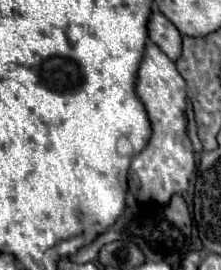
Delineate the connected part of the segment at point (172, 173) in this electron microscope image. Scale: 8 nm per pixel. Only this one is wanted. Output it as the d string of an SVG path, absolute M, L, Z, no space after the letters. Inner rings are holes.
M153 42L145 46L145 56L137 70L135 92L147 110L151 122L151 138L149 144L131 160L129 190L141 202L167 204L173 194L187 190L189 178L195 170L195 152L187 136L185 82L177 72L175 62L167 58L167 54L163 54Z

